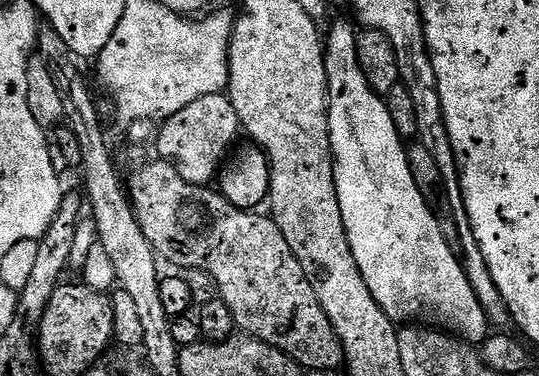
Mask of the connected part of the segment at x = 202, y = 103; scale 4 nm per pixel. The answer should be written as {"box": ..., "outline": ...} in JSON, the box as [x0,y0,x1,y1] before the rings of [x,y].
{"box":[157,93,240,186],"outline":[[[222,93],[204,95],[188,103],[184,111],[165,118],[161,125],[162,130],[158,133],[157,156],[175,165],[182,177],[193,185],[209,186],[210,180],[213,177],[215,180],[219,176],[231,152],[230,144],[240,137],[236,107],[232,107],[229,96]]]}

